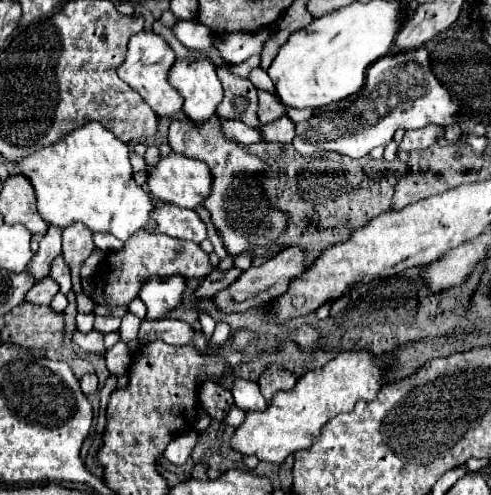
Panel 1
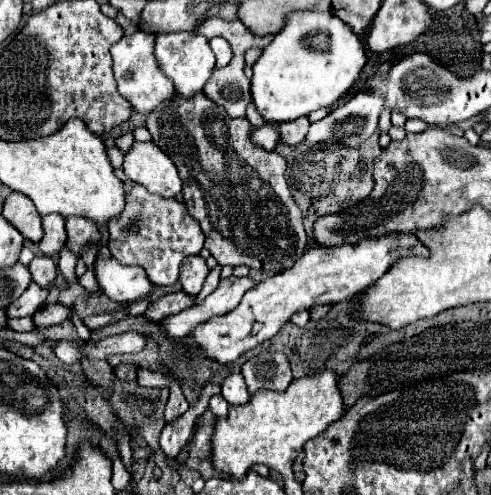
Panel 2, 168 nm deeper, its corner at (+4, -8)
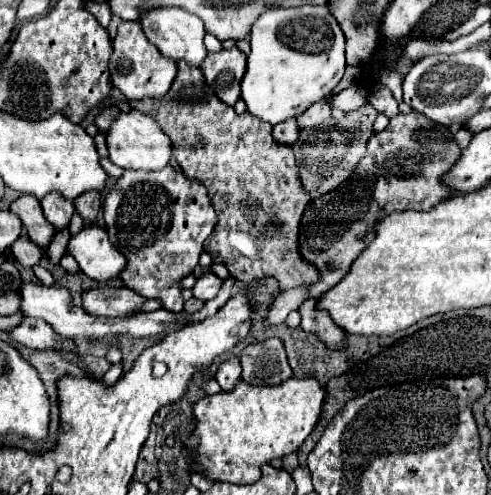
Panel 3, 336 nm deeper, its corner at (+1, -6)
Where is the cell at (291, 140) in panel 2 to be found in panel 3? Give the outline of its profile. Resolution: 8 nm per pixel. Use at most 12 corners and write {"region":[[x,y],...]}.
{"region":[[328,98],[298,116],[300,128],[314,128],[330,118]]}

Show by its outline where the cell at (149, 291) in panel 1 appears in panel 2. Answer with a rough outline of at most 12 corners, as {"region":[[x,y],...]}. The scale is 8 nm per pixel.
{"region":[[115,258],[93,270],[105,296],[123,306],[155,292],[139,266]]}

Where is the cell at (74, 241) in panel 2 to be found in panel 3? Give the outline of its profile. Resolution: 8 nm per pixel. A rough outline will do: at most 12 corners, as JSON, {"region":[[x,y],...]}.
{"region":[[88,190],[74,200],[84,222],[94,222],[102,192]]}

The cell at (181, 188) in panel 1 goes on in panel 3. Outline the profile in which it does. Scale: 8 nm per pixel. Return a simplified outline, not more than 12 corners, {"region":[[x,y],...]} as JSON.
{"region":[[136,108],[106,132],[110,162],[162,170],[170,138]]}

